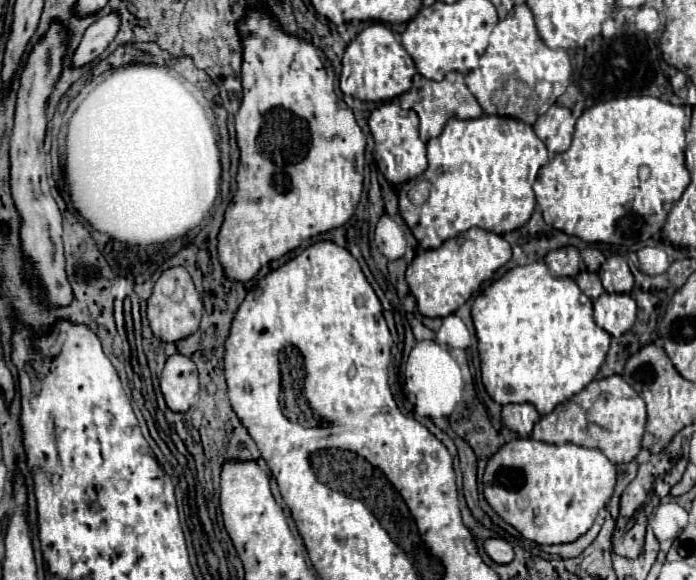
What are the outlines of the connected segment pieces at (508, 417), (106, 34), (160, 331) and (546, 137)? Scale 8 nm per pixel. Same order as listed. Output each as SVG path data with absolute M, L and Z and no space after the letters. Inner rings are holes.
M529 403L505 405L501 411L501 419L503 419L505 427L519 433L519 437L529 437L529 433L533 431L533 425L539 421L539 413Z
M107 15L107 17L101 17L97 19L83 35L79 47L75 49L73 53L73 67L83 67L87 65L89 61L97 59L105 49L107 45L113 41L113 37L117 35L117 29L119 29L119 21L117 21L117 15Z
M173 267L173 269L163 271L153 287L149 301L147 301L147 319L149 319L153 335L161 341L167 341L167 343L185 339L197 331L199 321L201 321L201 313L203 313L201 297L197 297L195 285L193 285L187 269Z
M551 105L547 113L541 115L533 125L537 137L547 145L549 155L557 155L569 149L573 127L575 127L575 117L567 107L561 105Z

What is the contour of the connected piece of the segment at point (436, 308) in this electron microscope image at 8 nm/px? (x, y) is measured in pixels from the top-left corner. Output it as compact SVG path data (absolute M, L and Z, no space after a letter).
M473 227L453 239L447 239L437 249L421 249L415 259L407 265L405 281L409 291L417 299L419 313L425 317L445 317L455 313L483 281L491 279L493 273L511 259L511 247L502 235Z

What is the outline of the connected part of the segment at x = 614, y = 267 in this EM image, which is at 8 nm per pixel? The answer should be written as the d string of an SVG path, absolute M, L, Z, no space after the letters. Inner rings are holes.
M613 255L601 266L599 277L608 293L629 293L634 287L634 276L624 257Z

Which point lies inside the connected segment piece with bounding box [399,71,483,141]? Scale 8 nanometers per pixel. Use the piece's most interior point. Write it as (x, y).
(435, 103)

